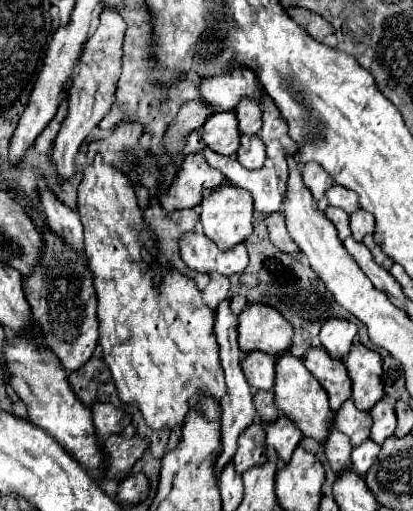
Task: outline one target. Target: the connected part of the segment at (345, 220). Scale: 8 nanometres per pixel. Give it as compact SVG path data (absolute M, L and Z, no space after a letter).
M329 205L325 207L323 213L335 225L335 229L339 233L339 239L345 241L351 235L351 231L349 231L349 215L343 213L343 209L335 209L335 207L329 207Z

